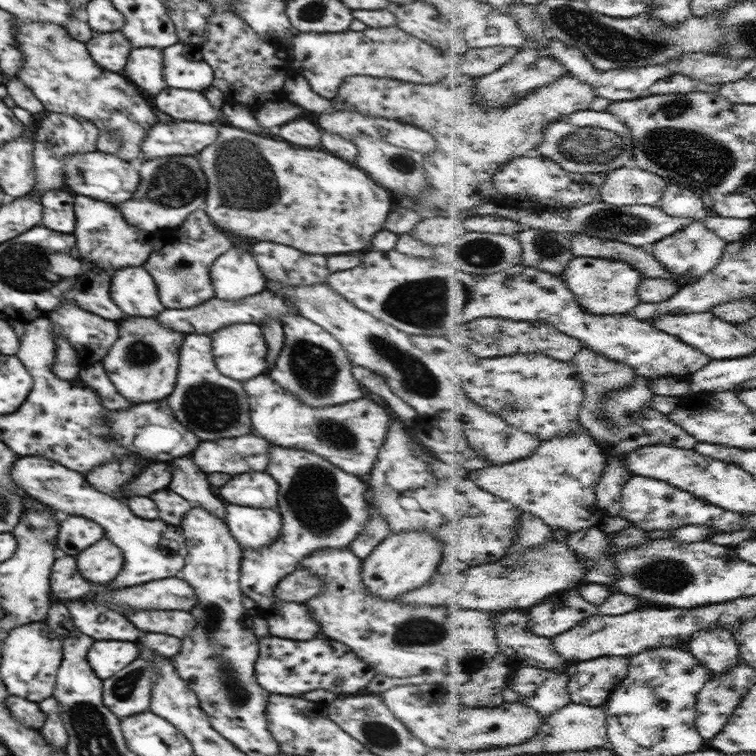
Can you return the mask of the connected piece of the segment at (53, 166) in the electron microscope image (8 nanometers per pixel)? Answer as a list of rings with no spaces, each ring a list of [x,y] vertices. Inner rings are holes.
[[[46,110],[42,112],[40,125],[35,129],[34,150],[32,151],[37,178],[34,192],[44,194],[46,190],[62,189],[62,186],[65,186],[65,180],[61,160],[66,155],[96,151],[99,133],[99,128],[92,121],[85,118]]]

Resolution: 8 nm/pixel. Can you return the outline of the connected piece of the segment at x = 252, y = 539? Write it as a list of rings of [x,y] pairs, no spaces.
[[[228,504],[224,522],[242,550],[257,551],[279,538],[282,519],[277,509],[250,508]]]

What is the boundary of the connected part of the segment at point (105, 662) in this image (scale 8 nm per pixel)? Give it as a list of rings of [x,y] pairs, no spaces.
[[[94,642],[87,658],[96,676],[104,680],[139,658],[134,642]]]

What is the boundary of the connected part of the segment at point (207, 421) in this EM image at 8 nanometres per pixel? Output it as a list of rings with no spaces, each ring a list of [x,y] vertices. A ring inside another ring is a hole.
[[[188,334],[180,346],[175,389],[167,396],[168,406],[178,422],[201,441],[218,440],[254,432],[249,415],[248,393],[240,381],[218,372],[212,355],[212,340],[206,334]]]

